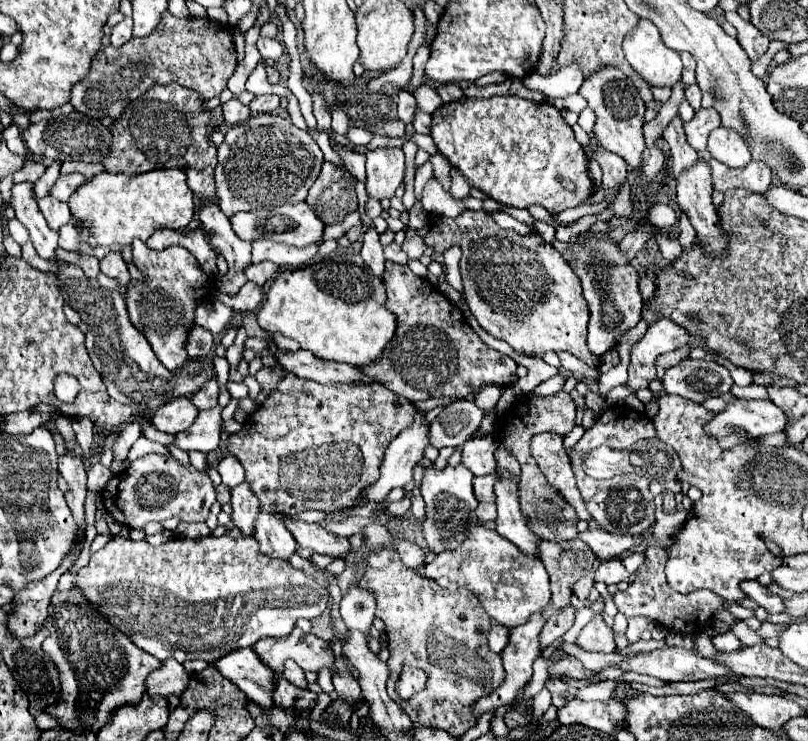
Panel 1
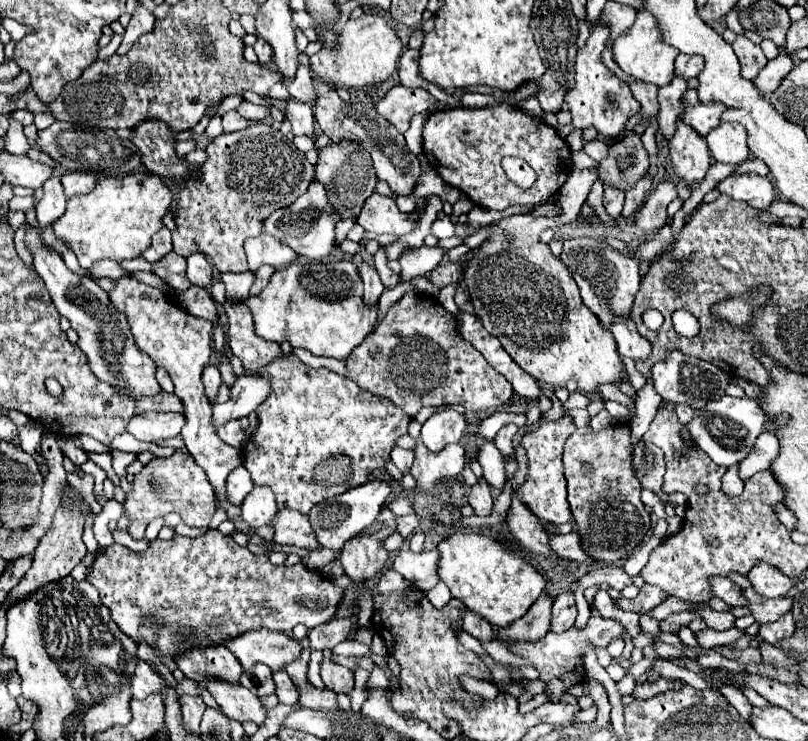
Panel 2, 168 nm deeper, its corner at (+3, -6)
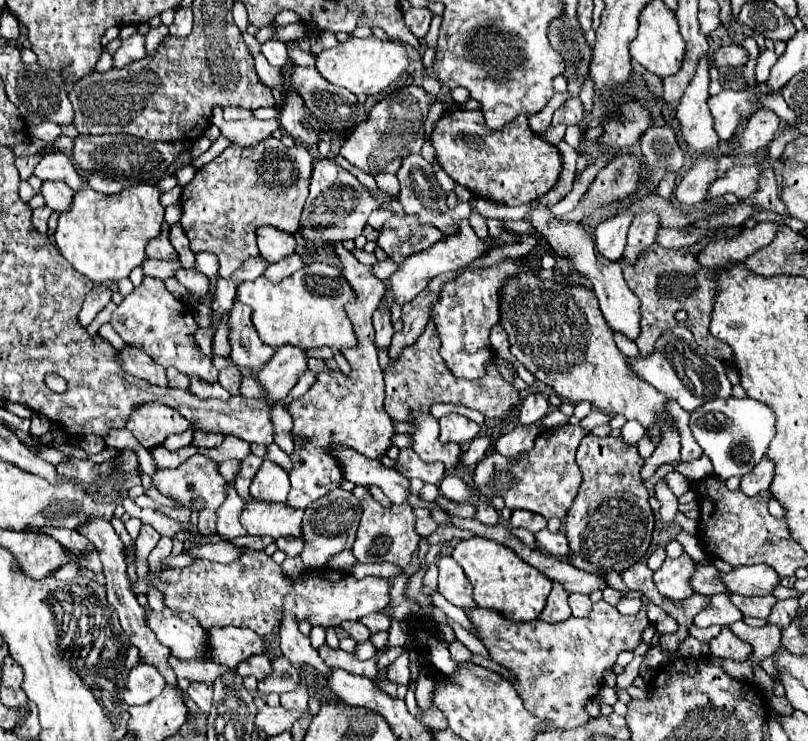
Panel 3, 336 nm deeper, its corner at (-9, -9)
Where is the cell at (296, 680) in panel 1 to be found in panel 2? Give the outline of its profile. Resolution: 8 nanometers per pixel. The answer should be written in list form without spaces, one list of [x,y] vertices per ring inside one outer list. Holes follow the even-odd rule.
[[[275,671],[273,679],[275,679],[275,685],[277,685],[275,695],[277,695],[279,703],[293,707],[299,699],[299,693],[295,691],[295,683],[291,683],[291,677],[285,671]]]

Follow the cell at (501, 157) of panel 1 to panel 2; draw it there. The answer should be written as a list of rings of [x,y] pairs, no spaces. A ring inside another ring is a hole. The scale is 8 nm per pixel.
[[[497,105],[487,109],[467,109],[467,107],[451,107],[437,111],[427,117],[423,125],[423,153],[431,167],[443,177],[443,181],[451,187],[457,187],[463,191],[475,205],[487,207],[487,209],[507,209],[511,205],[527,205],[527,203],[543,203],[547,197],[555,195],[563,183],[567,181],[571,173],[571,153],[567,143],[557,135],[553,127],[547,127],[543,119],[525,115],[519,107],[511,105]],[[503,157],[523,157],[523,161],[529,163],[529,167],[537,173],[537,181],[529,189],[521,189],[505,175],[501,169]]]

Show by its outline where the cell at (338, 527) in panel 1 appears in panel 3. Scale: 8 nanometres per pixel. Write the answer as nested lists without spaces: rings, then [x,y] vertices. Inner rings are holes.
[[[427,516],[427,518],[419,518],[417,524],[415,524],[415,530],[417,530],[419,536],[429,536],[435,528],[437,528],[437,524],[435,524],[435,520],[433,520],[431,516]]]

